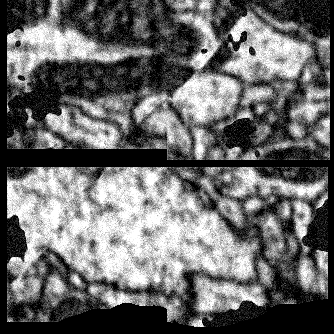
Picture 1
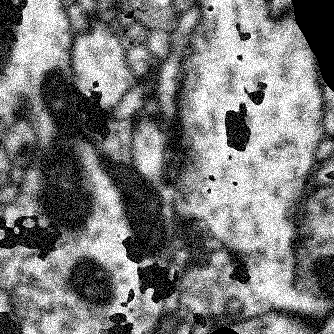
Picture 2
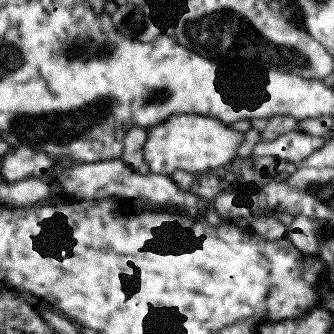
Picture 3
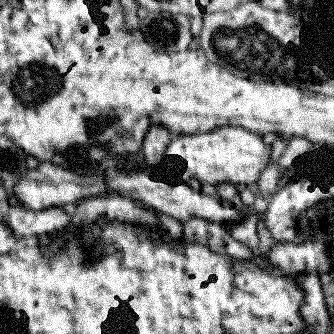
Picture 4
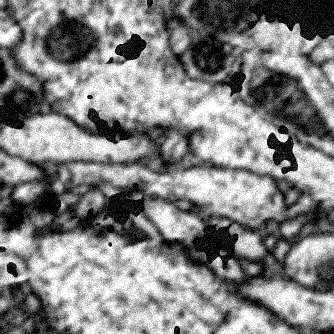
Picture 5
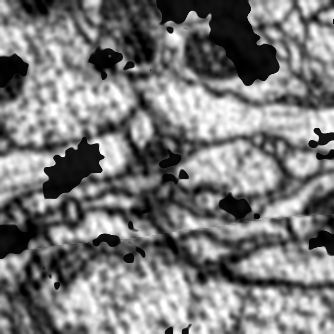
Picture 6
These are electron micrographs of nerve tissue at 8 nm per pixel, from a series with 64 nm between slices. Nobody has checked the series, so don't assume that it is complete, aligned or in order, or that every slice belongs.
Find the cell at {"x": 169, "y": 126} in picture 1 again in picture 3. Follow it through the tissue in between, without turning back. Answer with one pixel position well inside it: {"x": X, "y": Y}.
{"x": 135, "y": 140}

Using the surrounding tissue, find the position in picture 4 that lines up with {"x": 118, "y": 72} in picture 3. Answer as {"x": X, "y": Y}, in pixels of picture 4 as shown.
{"x": 143, "y": 77}

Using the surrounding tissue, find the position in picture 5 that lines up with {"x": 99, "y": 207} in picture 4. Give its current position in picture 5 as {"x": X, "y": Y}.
{"x": 91, "y": 175}

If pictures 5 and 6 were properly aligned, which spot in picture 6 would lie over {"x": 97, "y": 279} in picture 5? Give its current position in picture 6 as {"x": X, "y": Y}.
{"x": 112, "y": 307}

